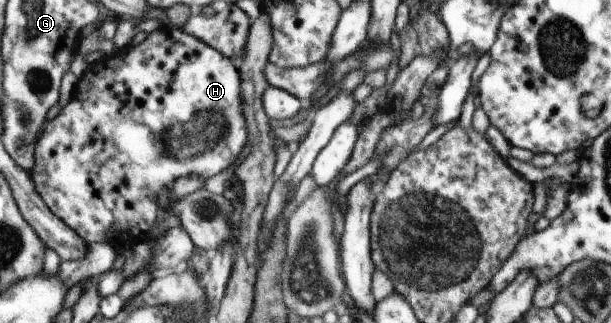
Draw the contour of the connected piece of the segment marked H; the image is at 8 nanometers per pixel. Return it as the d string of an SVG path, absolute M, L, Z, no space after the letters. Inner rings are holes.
M160 26L138 45L128 45L114 54L103 56L88 64L78 78L68 104L65 104L58 114L45 124L44 131L37 142L35 154L37 164L32 174L37 193L41 194L50 210L86 244L106 243L113 248L129 248L132 243L145 240L145 234L149 232L156 220L157 194L162 187L172 184L181 176L196 175L205 179L210 178L222 172L226 166L230 166L234 158L240 154L240 150L244 148L247 130L244 130L245 117L241 109L240 86L241 77L236 74L236 68L232 66L228 57L224 58L217 49L174 26L168 28Z

